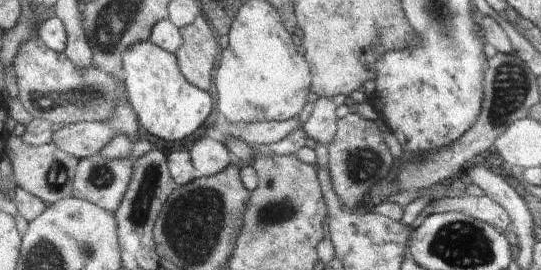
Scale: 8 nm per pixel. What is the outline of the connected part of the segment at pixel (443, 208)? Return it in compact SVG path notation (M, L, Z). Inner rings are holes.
M467 195L455 198L436 198L428 203L424 209L430 209L432 214L462 212L481 222L490 224L501 233L510 229L508 214L496 202L484 195L481 198Z

